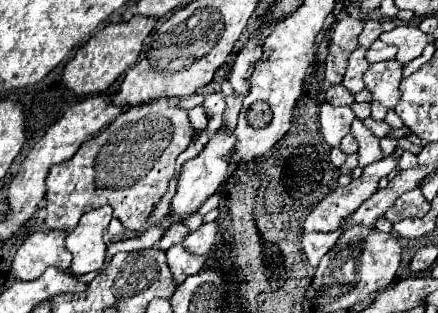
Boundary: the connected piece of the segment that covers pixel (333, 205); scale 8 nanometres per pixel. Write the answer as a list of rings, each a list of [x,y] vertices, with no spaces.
[[[394,154],[384,156],[380,162],[370,164],[362,170],[358,180],[352,180],[348,186],[340,186],[322,198],[304,220],[304,232],[332,232],[340,222],[350,216],[364,200],[368,200],[378,186],[378,180],[388,176],[398,166]]]

